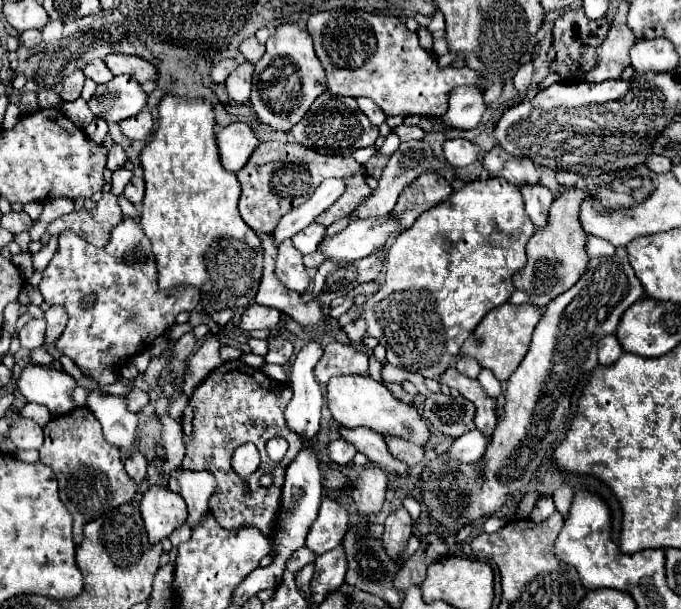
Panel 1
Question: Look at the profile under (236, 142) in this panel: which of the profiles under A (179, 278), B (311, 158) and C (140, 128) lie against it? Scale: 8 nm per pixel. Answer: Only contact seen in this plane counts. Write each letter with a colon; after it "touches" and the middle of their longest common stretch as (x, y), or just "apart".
A: touches (219, 154)
B: touches (249, 159)
C: apart

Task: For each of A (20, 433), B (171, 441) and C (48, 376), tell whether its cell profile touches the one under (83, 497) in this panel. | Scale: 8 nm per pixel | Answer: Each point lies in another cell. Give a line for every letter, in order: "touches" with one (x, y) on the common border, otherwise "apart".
A: touches (43, 438)
B: apart
C: touches (65, 413)

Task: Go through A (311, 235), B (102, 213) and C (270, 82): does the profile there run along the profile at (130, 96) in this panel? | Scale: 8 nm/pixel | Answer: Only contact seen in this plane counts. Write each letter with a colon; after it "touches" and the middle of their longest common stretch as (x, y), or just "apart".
A: apart
B: apart
C: apart

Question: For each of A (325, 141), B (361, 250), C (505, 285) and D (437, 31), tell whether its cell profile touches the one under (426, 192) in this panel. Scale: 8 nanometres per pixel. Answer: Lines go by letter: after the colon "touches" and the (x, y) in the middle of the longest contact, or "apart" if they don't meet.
A: apart
B: touches (397, 220)
C: touches (426, 210)
D: apart

